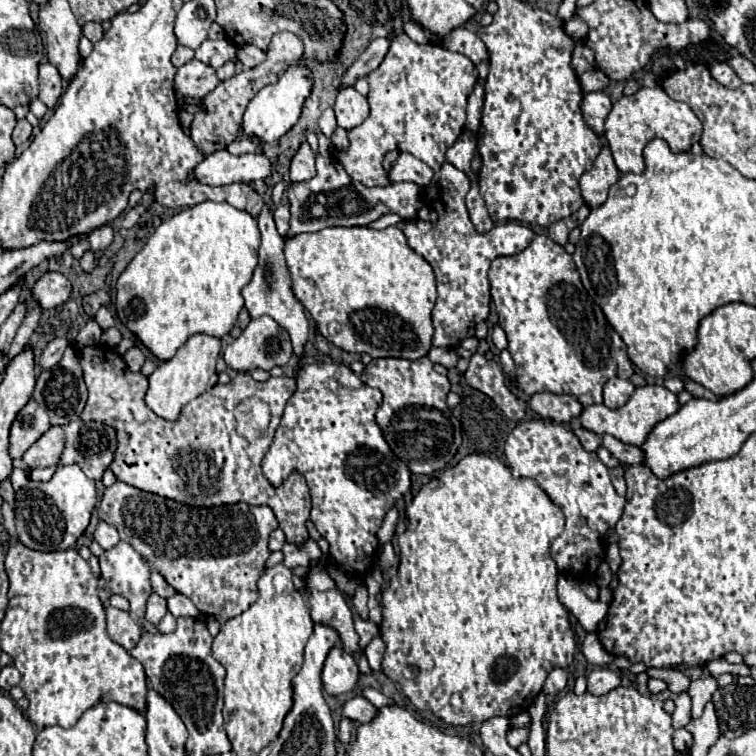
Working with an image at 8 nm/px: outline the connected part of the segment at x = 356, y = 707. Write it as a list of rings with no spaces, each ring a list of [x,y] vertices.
[[[362,695],[346,701],[342,707],[342,717],[352,719],[356,723],[368,723],[376,717],[376,713],[378,713],[378,709],[370,701],[366,701]]]

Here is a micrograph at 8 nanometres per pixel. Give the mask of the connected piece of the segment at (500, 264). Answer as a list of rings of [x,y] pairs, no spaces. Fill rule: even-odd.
[[[536,235],[524,251],[494,259],[488,279],[492,287],[492,301],[498,311],[498,323],[508,337],[508,351],[516,363],[516,387],[526,397],[540,391],[572,393],[584,407],[588,407],[592,403],[602,403],[602,387],[610,377],[632,377],[634,369],[626,355],[624,341],[614,329],[610,329],[604,315],[596,315],[594,303],[580,283],[574,259],[562,245],[554,243],[546,235]]]

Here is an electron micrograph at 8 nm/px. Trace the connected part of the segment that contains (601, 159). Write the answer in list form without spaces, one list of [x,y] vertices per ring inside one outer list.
[[[602,147],[600,155],[594,161],[594,167],[580,177],[580,193],[584,203],[590,209],[600,207],[606,201],[610,185],[614,185],[620,177],[620,171],[614,165],[612,153],[608,147]]]

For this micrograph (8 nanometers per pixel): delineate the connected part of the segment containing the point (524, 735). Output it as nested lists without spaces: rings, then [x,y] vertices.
[[[510,729],[508,731],[510,747],[520,747],[526,741],[528,741],[528,729]]]

